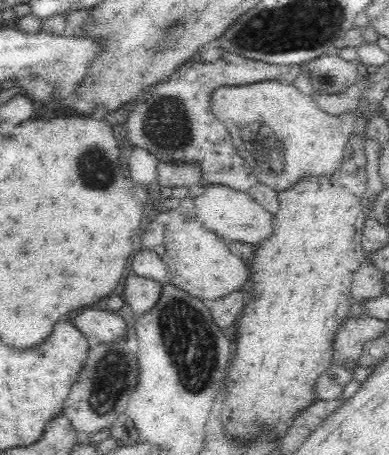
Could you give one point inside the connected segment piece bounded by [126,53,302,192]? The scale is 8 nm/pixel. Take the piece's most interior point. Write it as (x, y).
(178, 125)

